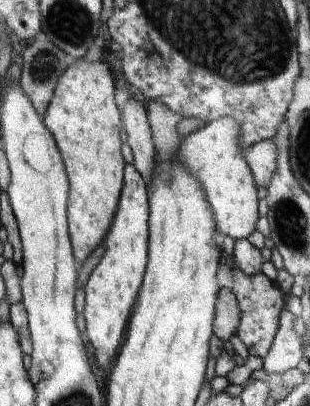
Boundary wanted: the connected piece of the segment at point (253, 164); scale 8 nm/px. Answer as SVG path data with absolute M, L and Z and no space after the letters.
M260 141L247 148L247 165L254 172L259 187L267 187L277 169L277 147L274 141Z

